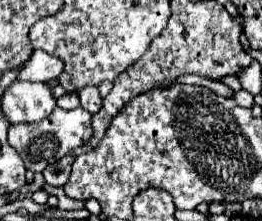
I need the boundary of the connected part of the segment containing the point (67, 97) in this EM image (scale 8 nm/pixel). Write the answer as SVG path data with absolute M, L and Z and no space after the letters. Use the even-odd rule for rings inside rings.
M77 93L64 94L62 98L58 98L58 107L65 110L72 110L80 106L80 100Z

